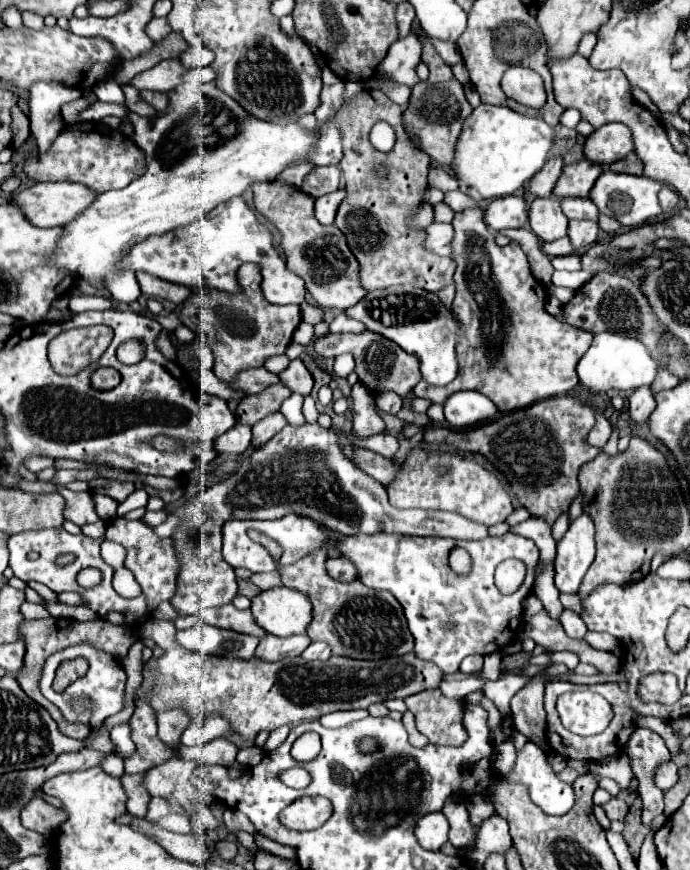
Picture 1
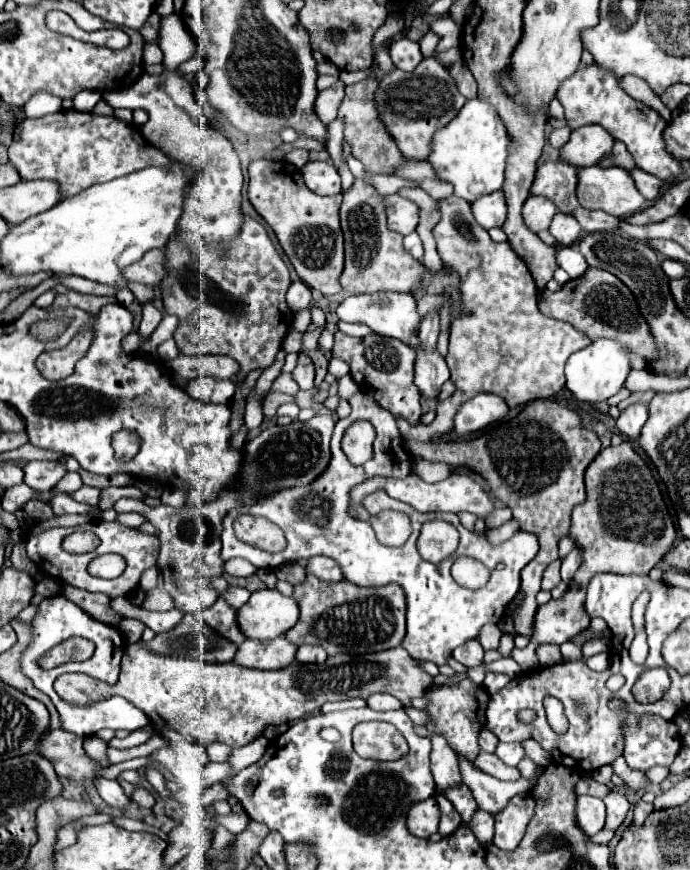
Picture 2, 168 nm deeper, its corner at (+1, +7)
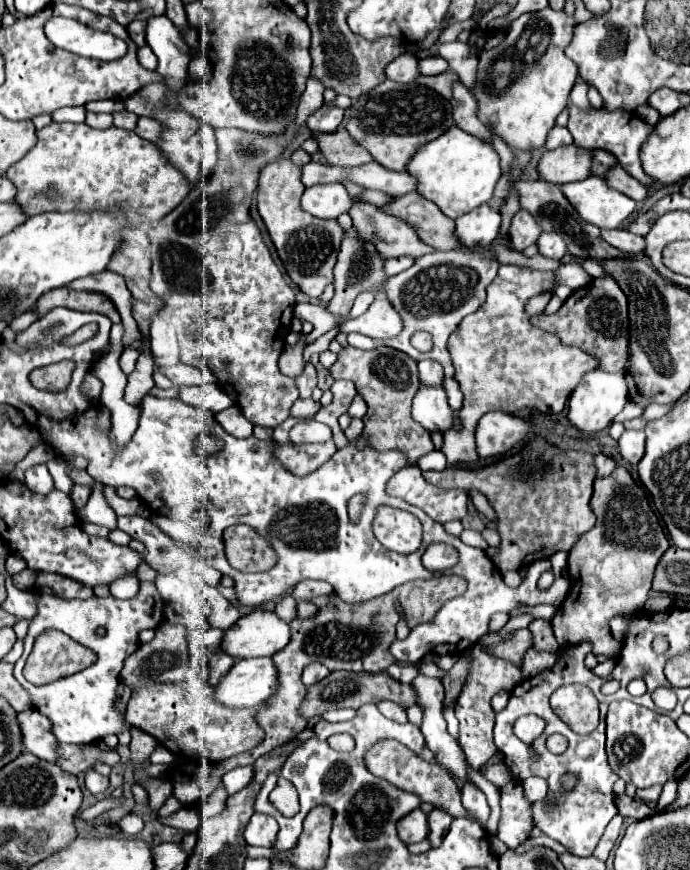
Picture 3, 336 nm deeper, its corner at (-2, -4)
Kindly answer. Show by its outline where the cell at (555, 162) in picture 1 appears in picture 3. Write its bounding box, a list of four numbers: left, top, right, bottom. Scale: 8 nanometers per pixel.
[546,126,572,150]

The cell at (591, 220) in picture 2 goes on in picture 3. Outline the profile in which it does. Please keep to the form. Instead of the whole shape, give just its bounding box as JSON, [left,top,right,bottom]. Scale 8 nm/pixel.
[602,228,646,254]

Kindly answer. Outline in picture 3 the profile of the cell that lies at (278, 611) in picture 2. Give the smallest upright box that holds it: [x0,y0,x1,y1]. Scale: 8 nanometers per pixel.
[222,608,290,660]

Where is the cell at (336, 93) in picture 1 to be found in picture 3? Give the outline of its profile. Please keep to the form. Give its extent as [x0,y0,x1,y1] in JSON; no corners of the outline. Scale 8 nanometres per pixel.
[306,104,344,132]

